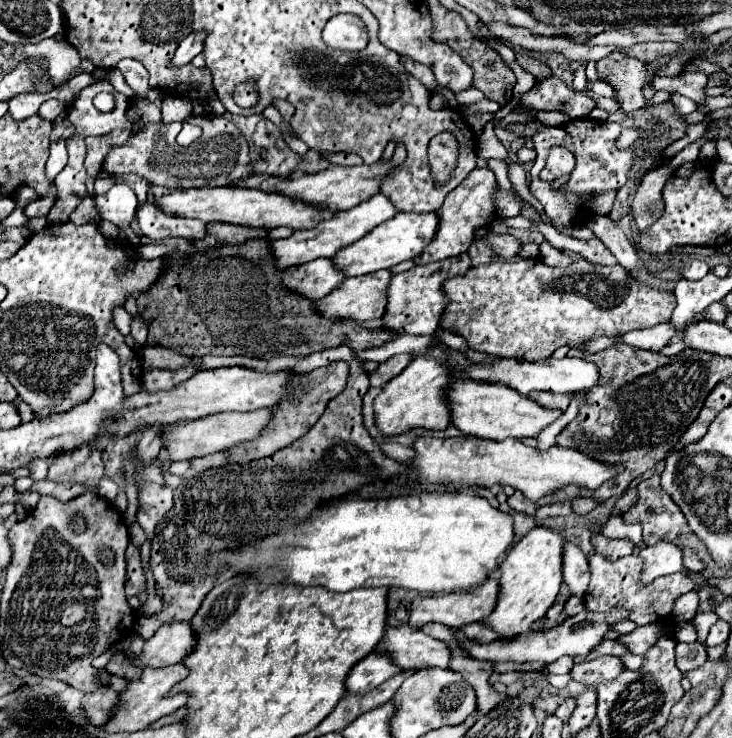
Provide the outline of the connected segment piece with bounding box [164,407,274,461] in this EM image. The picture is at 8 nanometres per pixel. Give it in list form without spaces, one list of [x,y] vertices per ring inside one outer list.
[[[256,409],[252,413],[216,413],[208,415],[204,419],[190,421],[186,425],[174,425],[164,429],[164,447],[170,453],[170,461],[182,461],[182,459],[194,459],[194,457],[204,457],[212,455],[218,451],[228,451],[244,441],[254,441],[256,437],[262,435],[262,431],[268,427],[272,421],[274,411],[272,409]]]

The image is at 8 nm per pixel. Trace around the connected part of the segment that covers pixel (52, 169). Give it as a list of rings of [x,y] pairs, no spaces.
[[[56,139],[54,143],[50,143],[50,157],[46,163],[48,169],[48,177],[54,179],[66,165],[68,161],[68,151],[66,151],[66,141],[64,139]]]

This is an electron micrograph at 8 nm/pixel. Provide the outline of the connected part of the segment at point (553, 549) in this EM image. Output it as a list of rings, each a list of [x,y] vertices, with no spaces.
[[[544,525],[534,527],[520,543],[516,543],[500,565],[500,587],[504,587],[500,605],[496,605],[496,611],[492,611],[488,619],[482,619],[482,623],[492,625],[500,637],[512,637],[528,631],[536,619],[544,617],[554,605],[562,585],[562,559],[566,543],[566,537]]]

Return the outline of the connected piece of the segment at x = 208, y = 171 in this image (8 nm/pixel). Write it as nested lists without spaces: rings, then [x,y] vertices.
[[[190,115],[186,123],[198,125],[202,129],[202,135],[190,147],[180,147],[176,143],[176,135],[180,133],[182,123],[146,125],[146,129],[142,133],[132,135],[124,147],[116,147],[108,153],[104,161],[104,171],[110,175],[138,173],[146,177],[152,185],[162,185],[172,189],[226,187],[242,177],[252,175],[248,141],[242,137],[236,125],[216,115],[206,115],[206,117]]]

